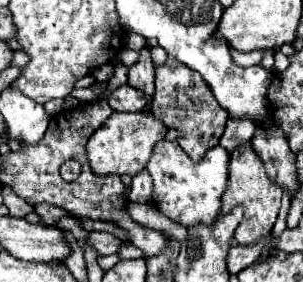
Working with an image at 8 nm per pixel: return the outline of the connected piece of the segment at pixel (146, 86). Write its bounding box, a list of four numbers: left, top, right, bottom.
[129,49,155,113]

